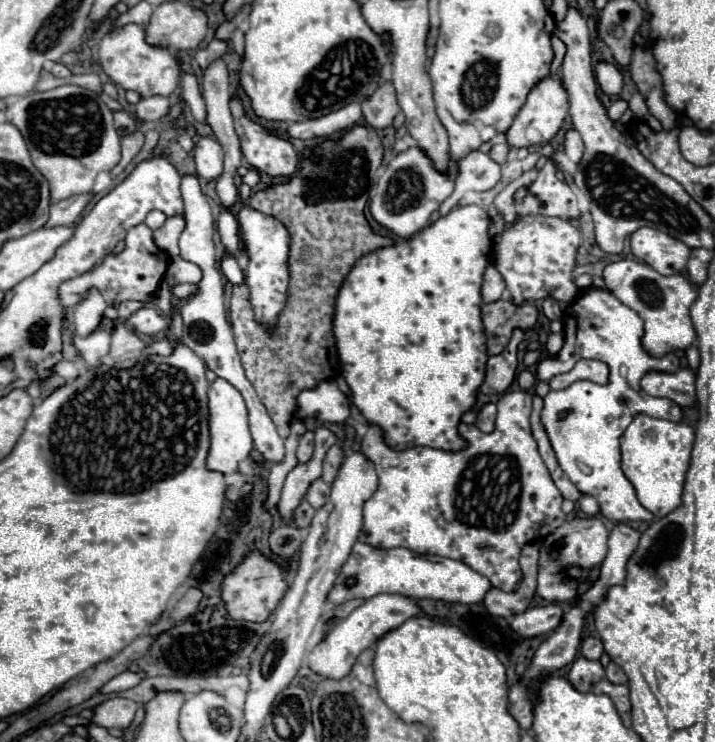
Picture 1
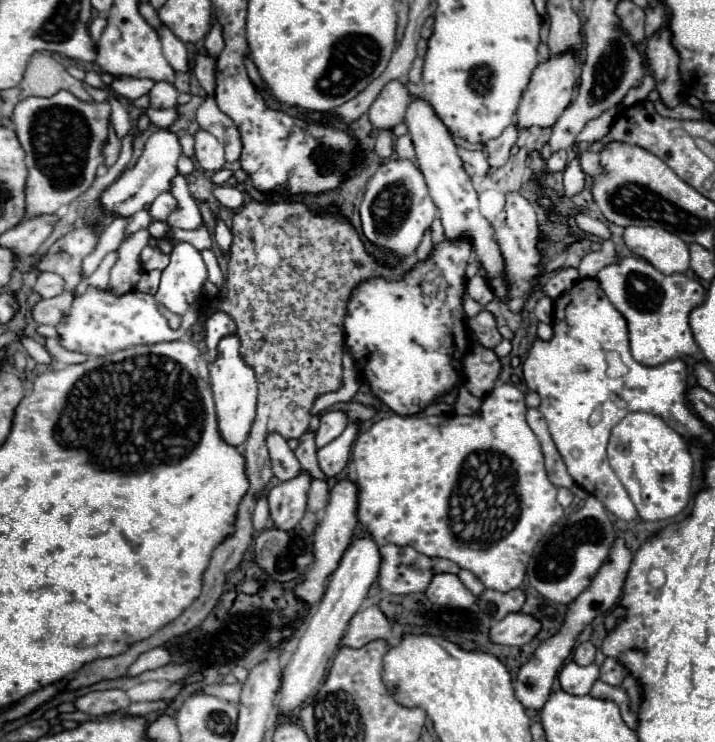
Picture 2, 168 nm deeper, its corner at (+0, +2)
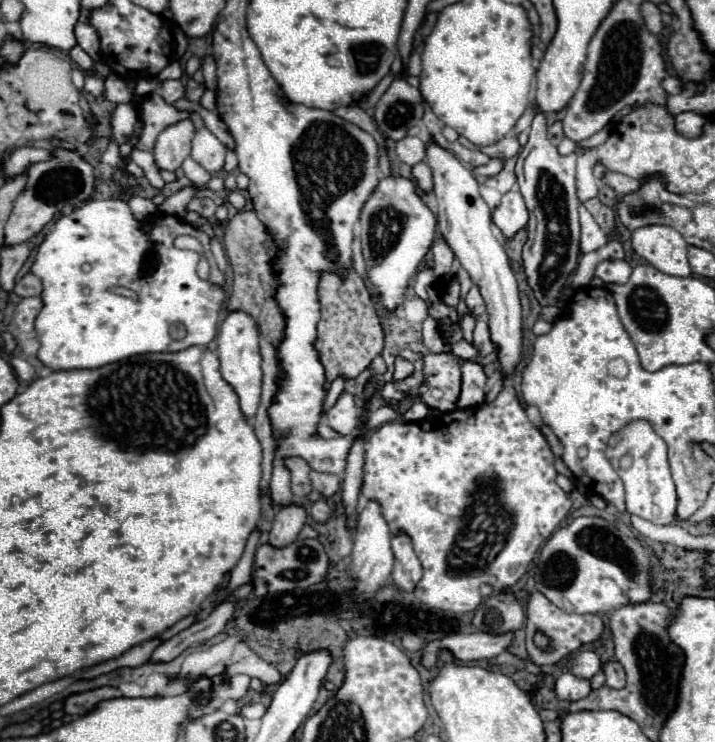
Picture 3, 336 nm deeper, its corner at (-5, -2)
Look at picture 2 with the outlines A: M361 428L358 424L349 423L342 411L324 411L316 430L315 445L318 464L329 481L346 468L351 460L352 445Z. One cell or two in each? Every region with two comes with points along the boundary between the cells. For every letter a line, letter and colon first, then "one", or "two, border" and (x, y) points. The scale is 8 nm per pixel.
A: two, border (348, 422), (336, 437), (318, 449)

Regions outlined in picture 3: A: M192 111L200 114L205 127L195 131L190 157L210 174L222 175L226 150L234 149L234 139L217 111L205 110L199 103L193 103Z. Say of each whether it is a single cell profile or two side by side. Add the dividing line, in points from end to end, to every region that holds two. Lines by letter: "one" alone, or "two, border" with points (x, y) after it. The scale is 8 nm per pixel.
A: two, border (205, 127), (216, 137), (227, 147)

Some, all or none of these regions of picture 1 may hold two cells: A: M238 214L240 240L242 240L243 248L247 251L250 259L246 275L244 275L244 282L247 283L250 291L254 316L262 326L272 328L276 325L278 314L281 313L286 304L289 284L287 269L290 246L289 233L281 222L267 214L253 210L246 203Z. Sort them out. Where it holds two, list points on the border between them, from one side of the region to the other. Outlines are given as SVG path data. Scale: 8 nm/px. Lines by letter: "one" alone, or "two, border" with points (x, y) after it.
A: one

